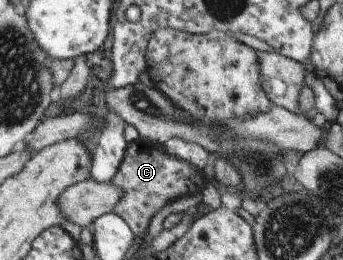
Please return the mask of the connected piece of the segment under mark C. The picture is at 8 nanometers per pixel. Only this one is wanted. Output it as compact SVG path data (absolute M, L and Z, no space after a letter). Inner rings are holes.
M139 137L127 143L123 160L110 182L123 192L121 200L113 206L112 212L123 219L134 238L141 238L158 210L179 196L200 192L205 180L199 170L193 168L191 164L165 154L161 145Z

